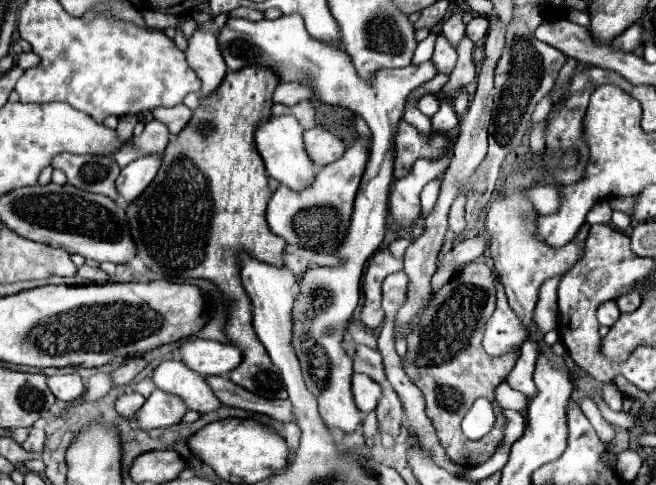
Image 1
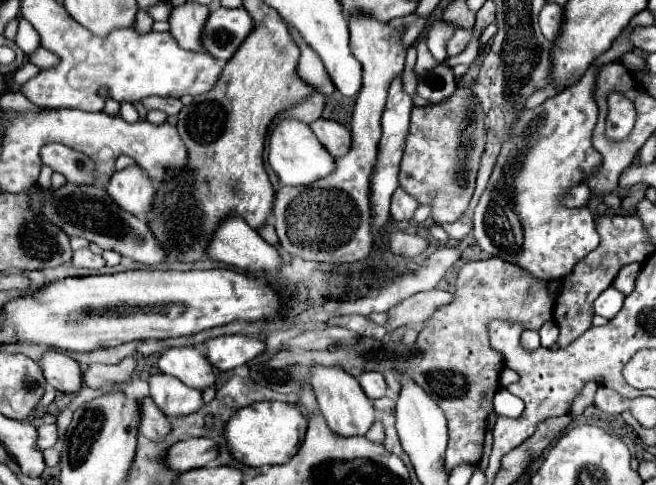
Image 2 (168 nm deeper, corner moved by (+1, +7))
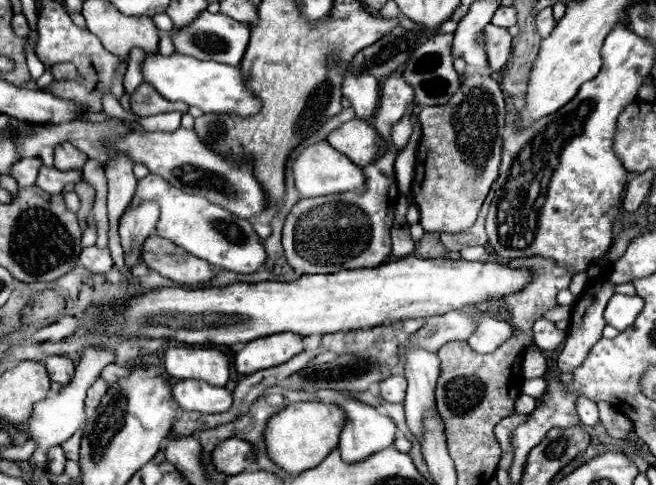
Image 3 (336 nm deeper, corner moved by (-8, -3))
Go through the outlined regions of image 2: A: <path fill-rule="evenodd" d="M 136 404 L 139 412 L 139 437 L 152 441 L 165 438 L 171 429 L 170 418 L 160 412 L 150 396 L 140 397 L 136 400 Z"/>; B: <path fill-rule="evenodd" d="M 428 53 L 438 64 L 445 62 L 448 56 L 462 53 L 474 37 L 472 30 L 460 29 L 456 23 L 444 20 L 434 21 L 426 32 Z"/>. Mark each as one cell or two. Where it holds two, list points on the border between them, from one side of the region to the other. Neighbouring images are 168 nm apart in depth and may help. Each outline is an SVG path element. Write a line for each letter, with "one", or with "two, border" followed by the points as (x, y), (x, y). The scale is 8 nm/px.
A: one
B: two, border (457, 28), (445, 42), (445, 50), (448, 55)

